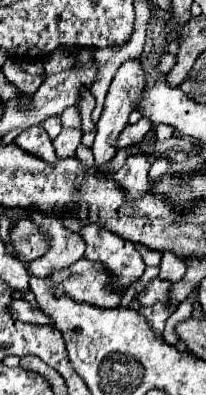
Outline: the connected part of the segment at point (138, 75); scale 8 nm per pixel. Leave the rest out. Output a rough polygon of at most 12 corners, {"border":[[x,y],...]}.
{"border":[[142,60],[116,70],[92,144],[94,166],[116,154],[116,138],[142,100]]}

